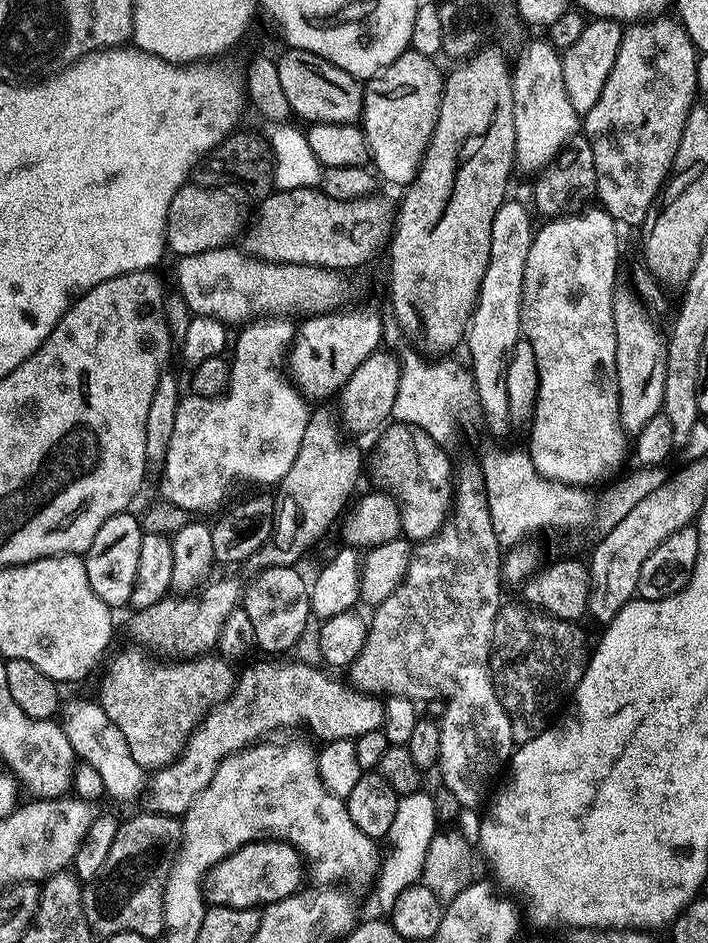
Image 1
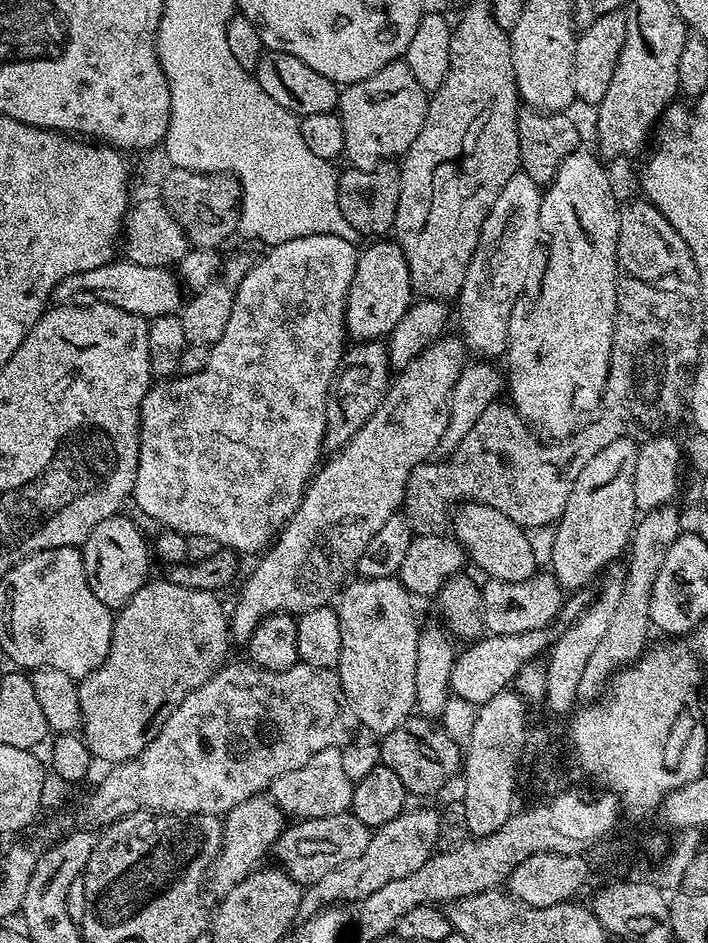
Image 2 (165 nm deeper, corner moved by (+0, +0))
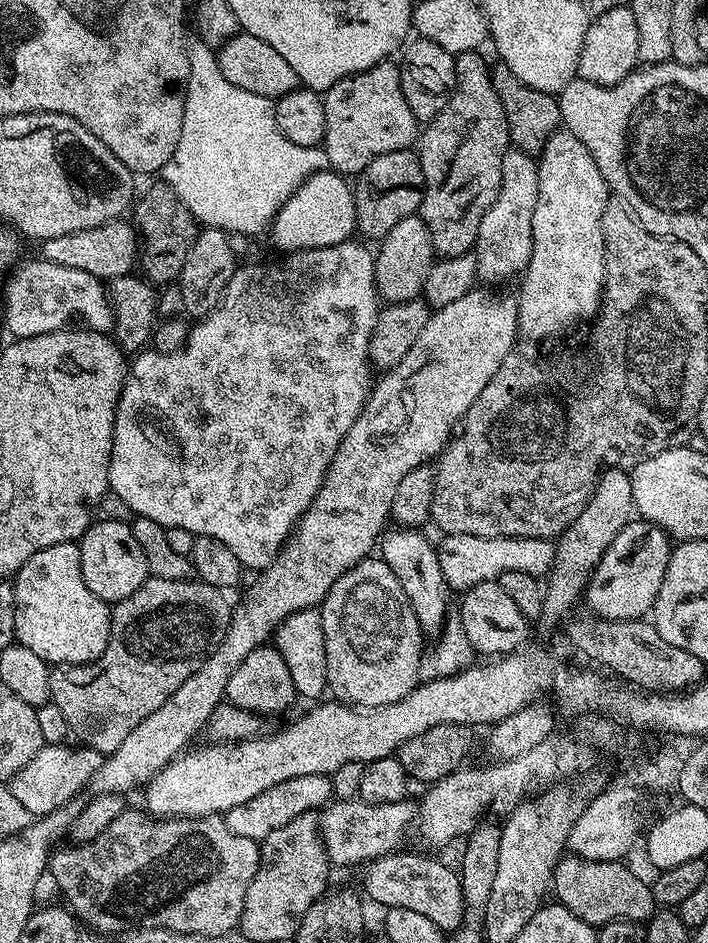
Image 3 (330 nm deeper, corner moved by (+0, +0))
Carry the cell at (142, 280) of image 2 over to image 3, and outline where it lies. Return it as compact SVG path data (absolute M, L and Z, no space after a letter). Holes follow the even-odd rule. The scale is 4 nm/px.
M37 258L17 263L4 284L4 324L9 337L21 340L38 334L59 332L69 327L68 319L77 312L88 319L87 327L94 332L111 333L114 328L112 301L105 281L72 266L58 266Z

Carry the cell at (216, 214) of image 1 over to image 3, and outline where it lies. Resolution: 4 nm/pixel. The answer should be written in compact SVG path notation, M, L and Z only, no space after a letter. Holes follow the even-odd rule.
M121 218L119 220L111 220L110 222L106 222L102 226L98 226L97 228L91 228L90 230L78 230L74 234L62 234L62 238L50 238L49 240L43 241L42 248L44 248L44 252L42 252L43 259L46 259L51 264L57 264L58 266L72 266L74 270L84 270L86 274L94 274L97 278L105 282L111 282L116 279L118 276L127 276L129 273L133 271L132 268L136 264L136 256L138 260L138 253L141 251L142 244L138 239L138 232L135 227L131 223L127 224L127 219Z

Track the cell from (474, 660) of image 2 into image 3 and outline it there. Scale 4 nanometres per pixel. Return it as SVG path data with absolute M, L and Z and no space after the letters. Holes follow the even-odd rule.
M641 518L629 520L622 530L618 530L618 538L610 542L588 577L582 593L583 603L588 603L587 611L607 620L639 620L647 617L656 607L658 590L662 586L673 547L668 533L658 525Z

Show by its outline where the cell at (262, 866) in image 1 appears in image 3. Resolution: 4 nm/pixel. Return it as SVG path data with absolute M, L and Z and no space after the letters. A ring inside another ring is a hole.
M359 798L354 800L336 800L329 803L319 813L320 837L329 861L336 864L365 865L388 852L397 851L404 840L404 831L417 819L418 808L411 799L398 802L371 804Z

